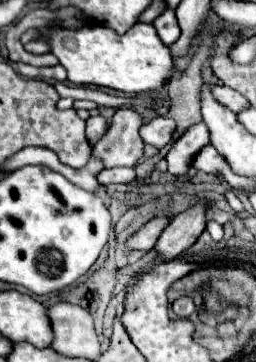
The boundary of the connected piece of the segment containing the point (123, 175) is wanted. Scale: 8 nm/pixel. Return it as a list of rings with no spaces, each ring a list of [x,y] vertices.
[[[106,168],[98,174],[98,182],[108,186],[108,184],[126,184],[136,178],[134,168]]]

